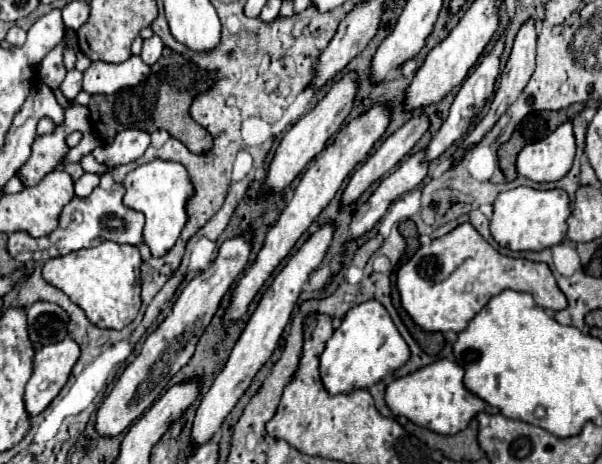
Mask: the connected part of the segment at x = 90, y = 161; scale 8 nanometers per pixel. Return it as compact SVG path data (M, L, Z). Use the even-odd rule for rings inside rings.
M92 155L84 157L84 159L80 161L80 163L82 163L82 167L84 167L84 171L86 171L86 173L96 173L96 175L104 175L106 171L110 171L110 169L108 169L108 167L104 167L102 163L96 163L96 159L94 159Z

